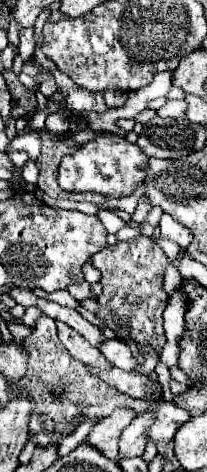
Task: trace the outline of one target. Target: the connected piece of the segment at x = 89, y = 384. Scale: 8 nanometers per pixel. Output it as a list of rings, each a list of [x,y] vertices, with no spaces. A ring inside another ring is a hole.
[[[42,317],[34,325],[34,335],[24,341],[24,349],[28,351],[28,371],[22,379],[22,389],[28,393],[30,399],[36,401],[36,407],[32,411],[32,421],[30,421],[30,439],[36,445],[46,445],[52,443],[56,437],[52,435],[52,425],[56,425],[62,419],[72,419],[78,413],[78,403],[86,411],[86,419],[94,417],[106,417],[118,407],[130,407],[136,413],[148,411],[152,407],[148,401],[132,399],[130,395],[118,393],[114,387],[108,387],[108,383],[100,381],[98,377],[90,375],[84,367],[84,363],[72,359],[68,351],[64,351],[64,345],[58,341],[56,335],[56,323],[50,317]]]

